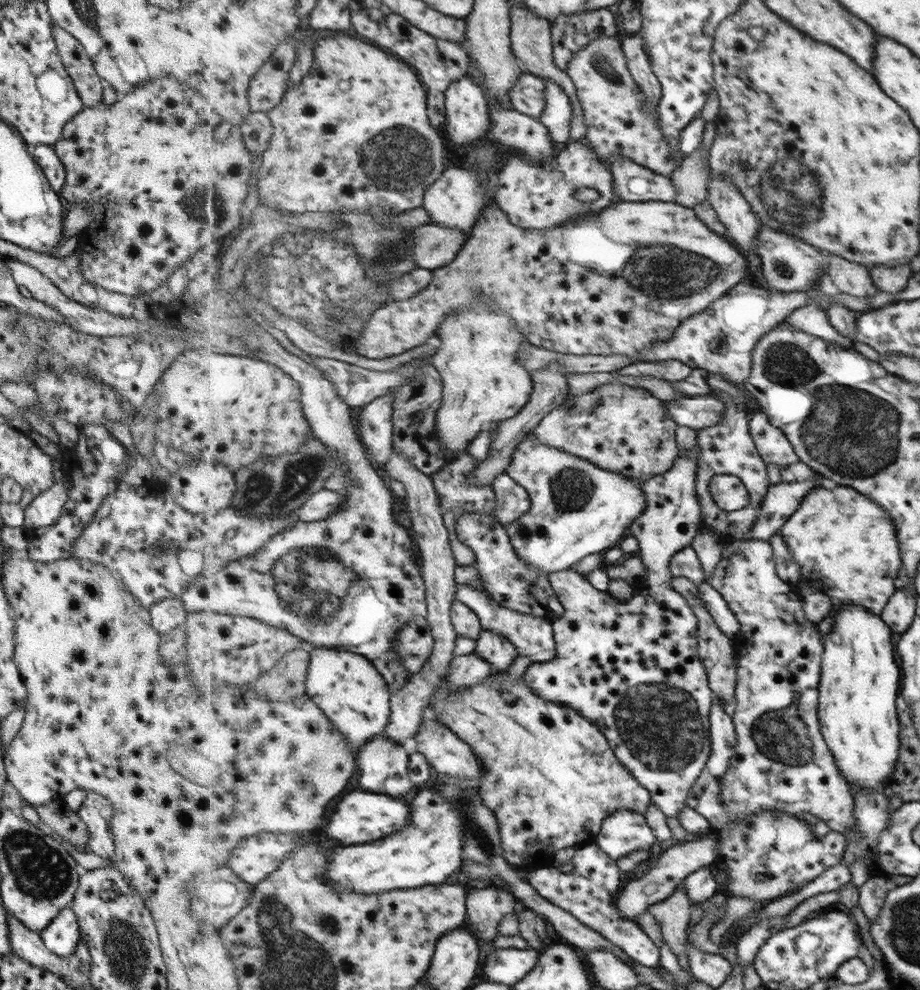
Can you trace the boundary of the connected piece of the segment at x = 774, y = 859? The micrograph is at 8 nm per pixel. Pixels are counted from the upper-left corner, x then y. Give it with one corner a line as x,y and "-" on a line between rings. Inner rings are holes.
714,696
714,705
710,713
710,737
712,751
704,771
693,786
688,805
710,820
712,828
719,830
720,854
715,865
723,865
729,872
728,892
731,896
742,896
765,906
774,900
801,891
812,883
822,872
839,864
846,853
847,838
841,832
831,830
823,838
817,838
813,829
794,814
778,810
762,810
748,820
734,822
726,810
721,797
723,787
720,779
728,771
736,754
737,730
730,707
725,707
719,697

